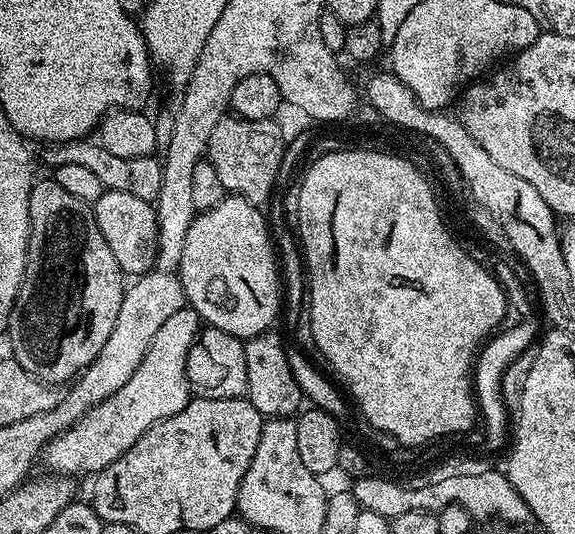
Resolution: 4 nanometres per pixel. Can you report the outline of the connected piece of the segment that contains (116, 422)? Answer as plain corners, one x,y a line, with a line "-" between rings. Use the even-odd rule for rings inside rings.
183,305
179,311
174,312
173,316
169,317
169,320
165,321
165,324
158,329
136,372
118,389
116,394
102,400
94,408
85,412
69,429
61,432
47,443
41,453
41,462
47,465
46,469
50,473
64,476
76,476
75,474
94,476
109,464
113,464
113,460
117,460
122,454
129,452
129,448
133,448
133,444
137,444
137,440
141,440
141,436
145,436
145,432
149,432
149,428
153,428
169,416
177,416
177,412
184,410
193,397
192,388
187,382
187,357
189,348
200,333
200,316
196,310
191,309
190,305

